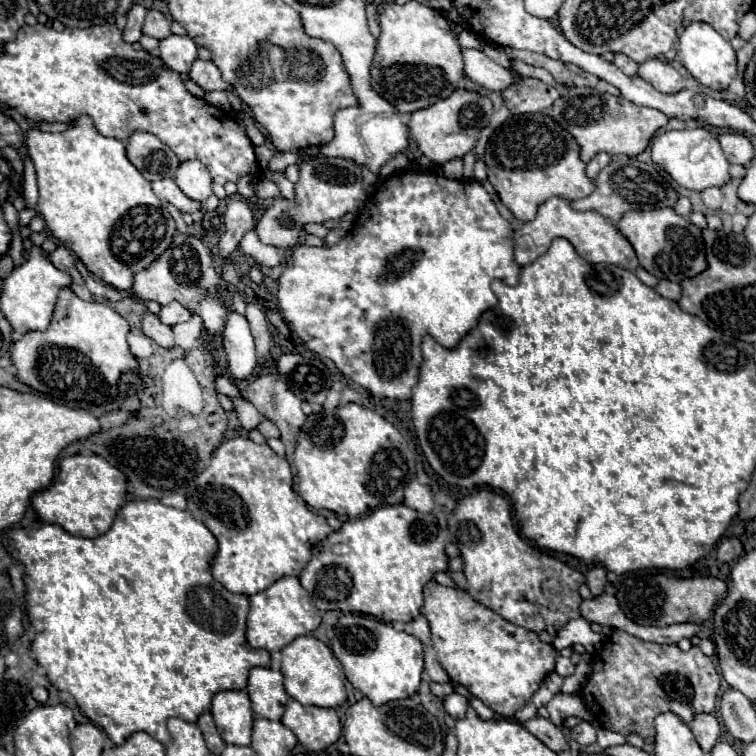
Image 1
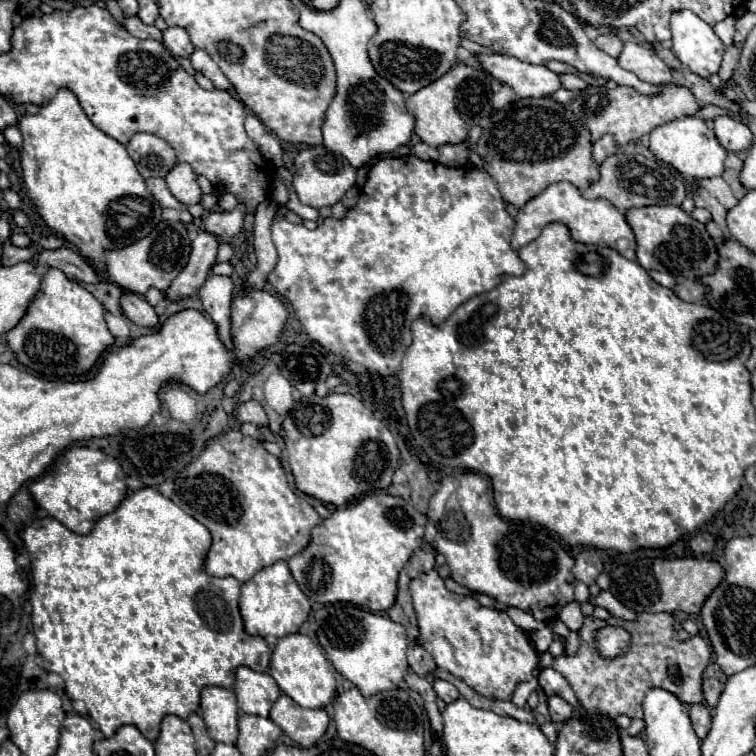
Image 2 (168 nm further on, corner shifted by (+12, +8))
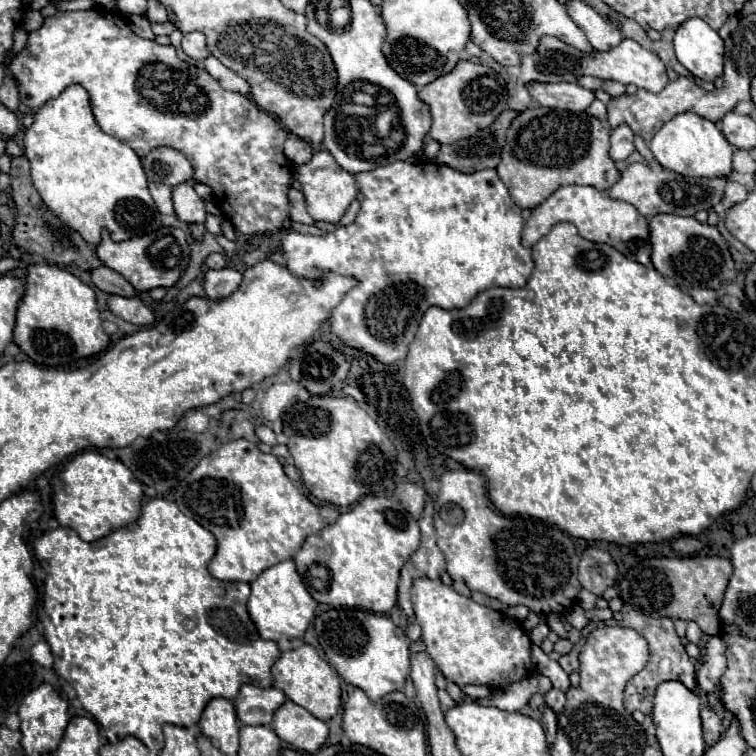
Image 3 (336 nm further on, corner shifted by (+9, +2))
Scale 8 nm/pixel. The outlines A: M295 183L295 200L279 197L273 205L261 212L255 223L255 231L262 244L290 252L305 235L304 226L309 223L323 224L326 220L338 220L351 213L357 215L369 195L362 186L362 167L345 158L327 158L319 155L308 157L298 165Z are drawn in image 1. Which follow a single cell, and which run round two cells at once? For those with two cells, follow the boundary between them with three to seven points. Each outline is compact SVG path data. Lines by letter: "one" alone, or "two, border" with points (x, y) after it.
A: one

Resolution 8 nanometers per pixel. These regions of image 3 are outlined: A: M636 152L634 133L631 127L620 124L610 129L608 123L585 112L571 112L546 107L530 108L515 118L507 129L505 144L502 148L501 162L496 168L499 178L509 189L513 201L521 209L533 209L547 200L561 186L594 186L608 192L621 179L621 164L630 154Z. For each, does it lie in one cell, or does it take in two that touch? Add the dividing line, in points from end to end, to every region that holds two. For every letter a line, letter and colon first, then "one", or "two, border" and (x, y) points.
A: two, border (612, 129), (609, 134), (608, 154), (618, 164)

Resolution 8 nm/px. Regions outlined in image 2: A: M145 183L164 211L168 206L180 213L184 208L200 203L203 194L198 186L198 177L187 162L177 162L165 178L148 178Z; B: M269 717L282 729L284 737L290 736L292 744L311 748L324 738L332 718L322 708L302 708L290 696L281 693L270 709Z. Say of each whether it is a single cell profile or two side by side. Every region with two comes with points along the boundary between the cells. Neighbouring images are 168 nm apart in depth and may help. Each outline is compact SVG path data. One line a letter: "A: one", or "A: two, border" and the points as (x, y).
A: two, border (165, 178), (165, 184), (169, 191), (185, 207)
B: one

